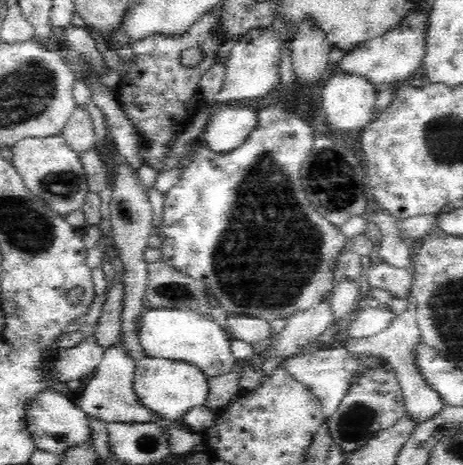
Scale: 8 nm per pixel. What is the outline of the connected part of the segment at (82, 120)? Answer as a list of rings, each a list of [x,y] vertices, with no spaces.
[[[78,106],[72,111],[61,137],[72,151],[79,154],[95,149],[97,145],[95,128],[86,107]]]

